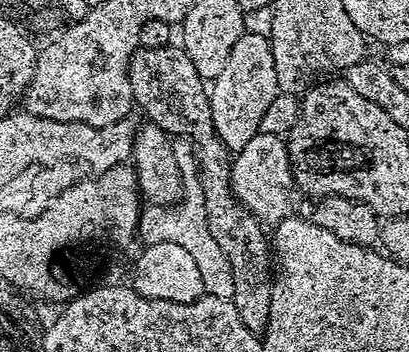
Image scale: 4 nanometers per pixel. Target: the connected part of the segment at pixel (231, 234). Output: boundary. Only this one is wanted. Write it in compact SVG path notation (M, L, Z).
M180 45L167 47L140 46L129 62L129 76L133 101L145 110L144 118L159 125L170 137L186 135L197 146L196 178L201 181L201 206L207 209L207 225L235 273L233 303L251 333L264 336L271 313L271 293L275 278L271 268L275 259L271 254L271 239L262 220L256 219L235 197L230 185L231 152L225 147L212 123L210 92L206 80L195 73L195 64Z

